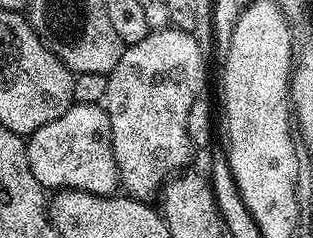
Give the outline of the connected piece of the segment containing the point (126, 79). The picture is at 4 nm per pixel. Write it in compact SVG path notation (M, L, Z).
M173 27L150 32L140 43L123 48L120 63L108 74L108 91L104 108L110 120L112 145L118 164L121 186L129 196L150 199L163 188L164 182L183 167L189 166L192 146L188 139L188 111L206 85L206 57L194 33Z

